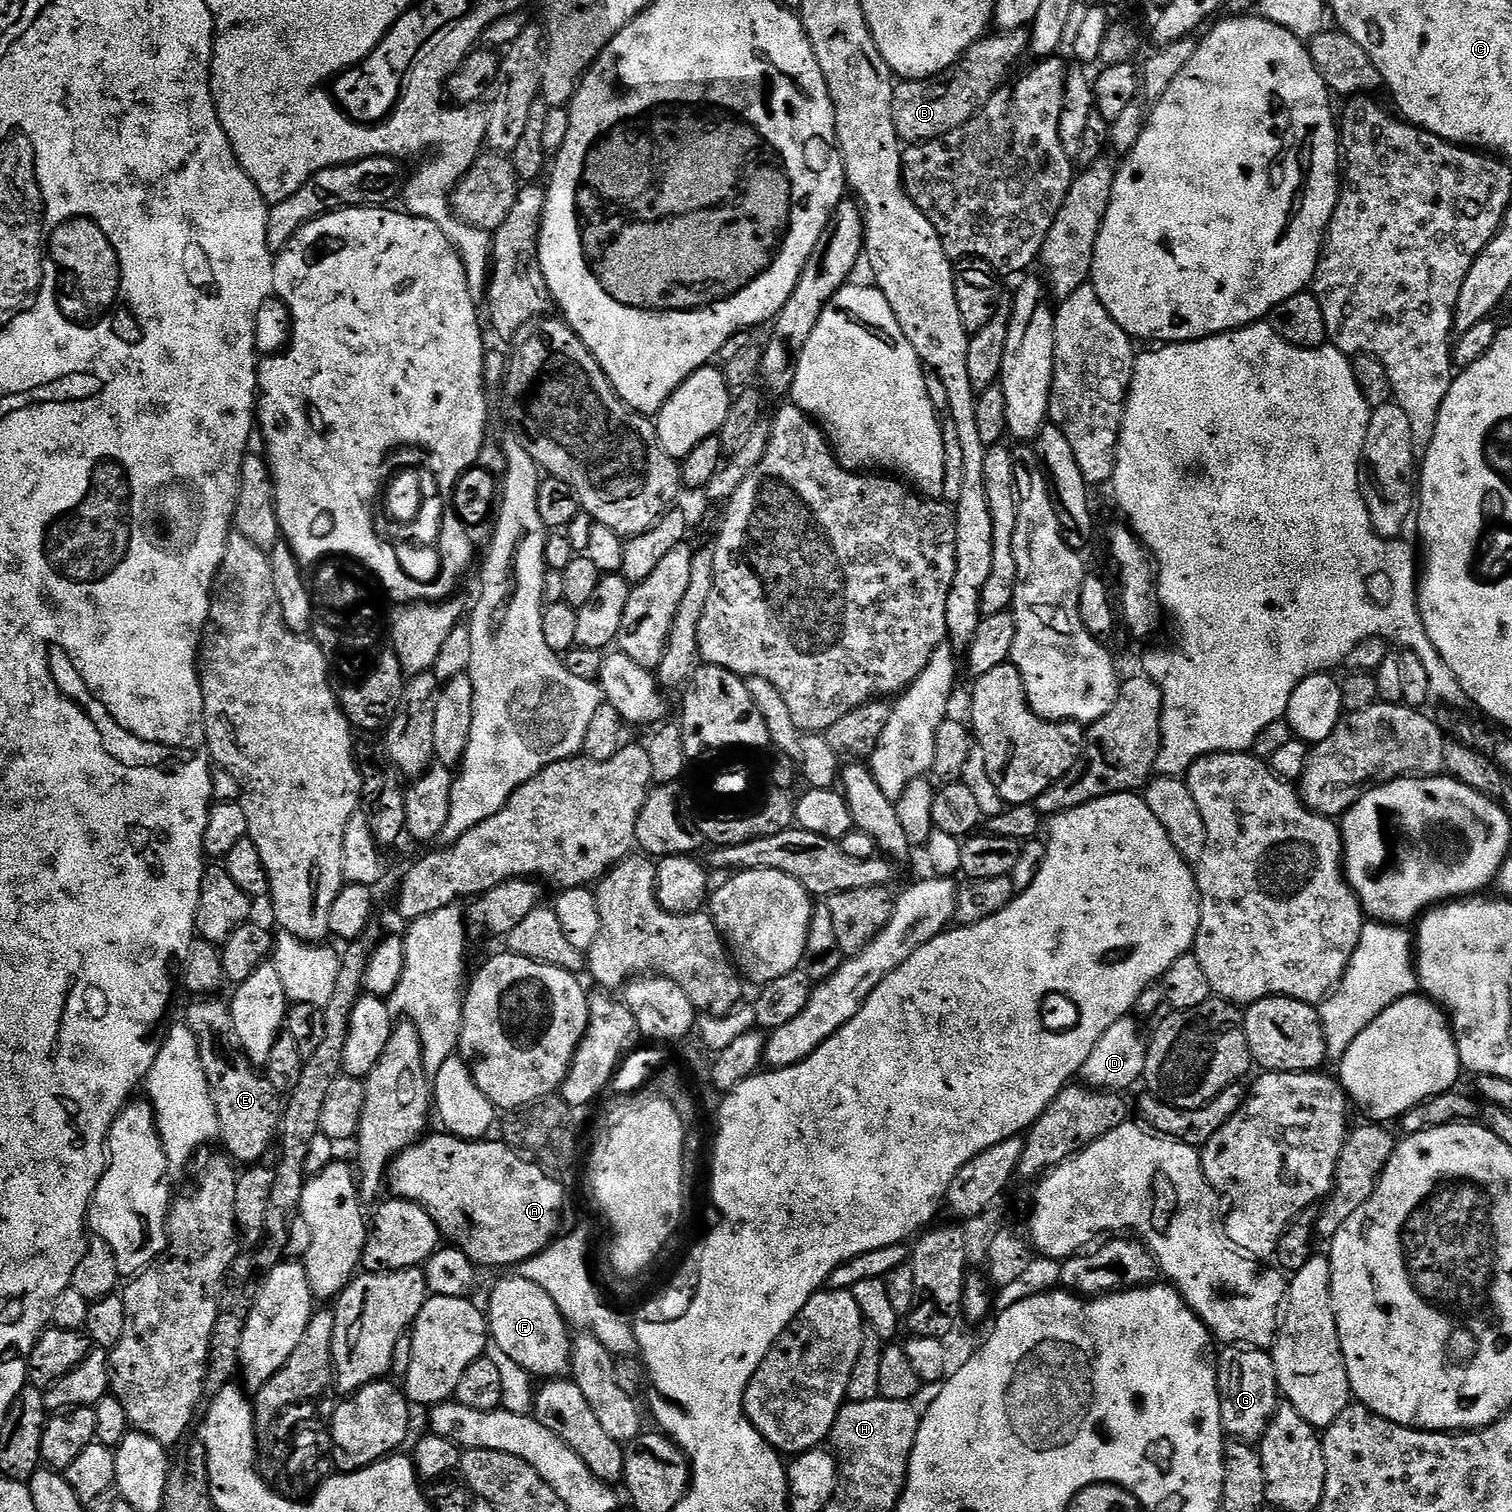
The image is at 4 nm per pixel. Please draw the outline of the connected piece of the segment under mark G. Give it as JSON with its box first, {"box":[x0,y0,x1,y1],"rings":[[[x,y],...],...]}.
{"box":[1216,1346,1280,1441],"rings":[[[1228,1346],[1216,1358],[1216,1381],[1225,1433],[1231,1439],[1259,1441],[1280,1405],[1280,1391],[1271,1355],[1263,1349]]]}

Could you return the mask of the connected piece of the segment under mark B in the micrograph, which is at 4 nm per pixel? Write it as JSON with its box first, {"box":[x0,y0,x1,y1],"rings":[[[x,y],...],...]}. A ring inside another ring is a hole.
{"box":[894,29,1031,145],"rings":[[[1027,29],[1014,32],[993,31],[971,44],[946,70],[937,76],[927,76],[924,80],[901,79],[896,93],[894,111],[896,113],[896,133],[901,141],[909,145],[923,144],[926,140],[936,140],[939,136],[958,130],[990,98],[1005,87],[1012,67],[1019,62],[1031,45],[1031,35]]]}

